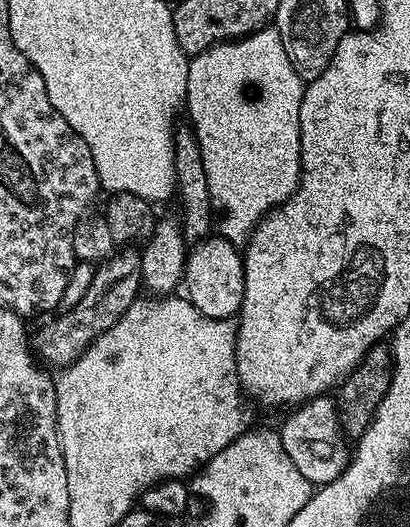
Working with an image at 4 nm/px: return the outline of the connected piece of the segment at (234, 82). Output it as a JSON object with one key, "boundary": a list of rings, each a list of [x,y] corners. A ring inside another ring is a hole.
{"boundary":[[[275,27],[257,29],[255,33],[249,33],[247,37],[235,41],[224,41],[221,45],[210,47],[206,51],[195,54],[188,62],[188,82],[186,83],[186,113],[190,118],[190,124],[196,130],[196,138],[202,151],[202,167],[206,167],[206,183],[210,187],[212,207],[218,218],[219,236],[231,241],[233,245],[240,247],[247,242],[256,225],[270,212],[277,209],[284,201],[289,201],[296,194],[300,185],[302,172],[302,150],[300,147],[300,112],[302,111],[302,99],[304,98],[305,82],[294,71],[294,63],[290,63],[290,55],[286,55],[286,47],[282,47],[280,32]]]}

